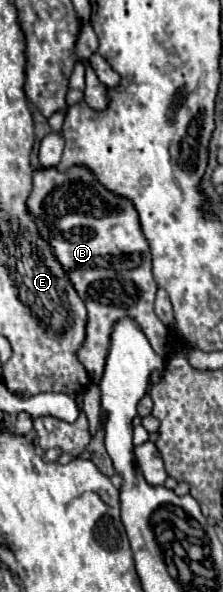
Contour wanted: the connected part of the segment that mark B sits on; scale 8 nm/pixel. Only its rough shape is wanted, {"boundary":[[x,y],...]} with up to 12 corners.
{"boundary":[[38,169],[28,213],[86,305],[98,383],[116,319],[170,353],[148,241],[88,169]]}

